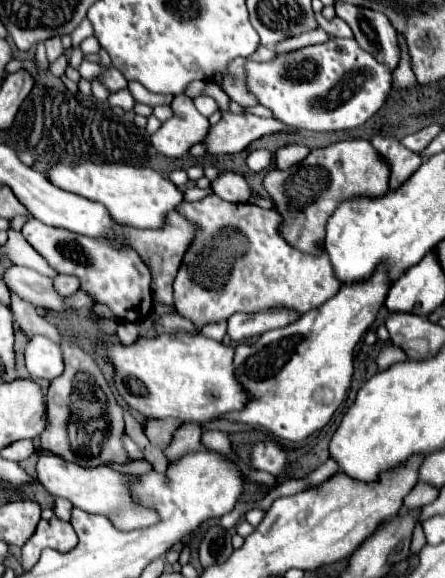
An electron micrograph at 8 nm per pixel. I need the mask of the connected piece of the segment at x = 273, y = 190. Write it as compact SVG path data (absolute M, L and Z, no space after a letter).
M345 140L327 148L311 150L309 156L287 168L269 170L265 188L283 218L283 236L301 252L317 254L317 242L325 238L325 226L337 204L351 196L381 196L389 190L389 164L377 154L369 140Z

